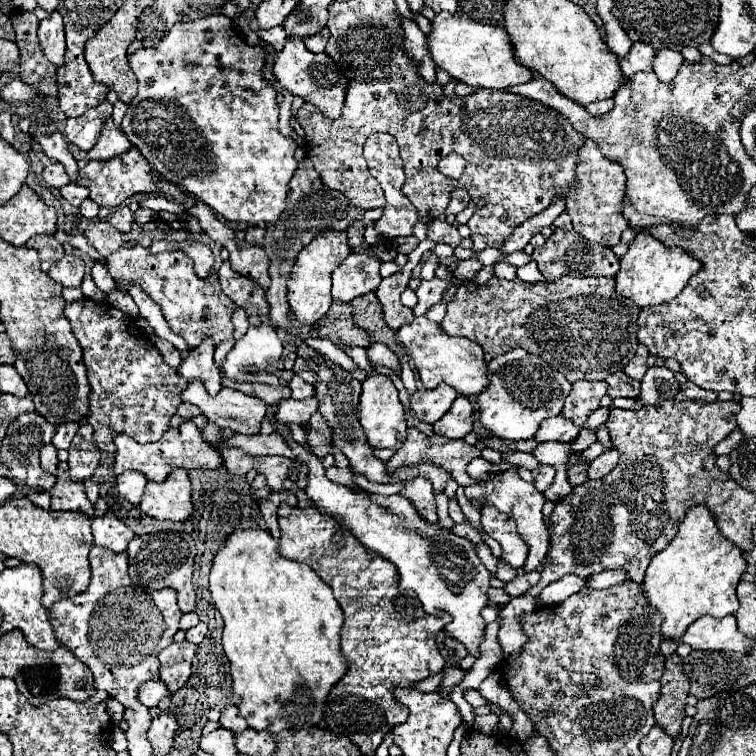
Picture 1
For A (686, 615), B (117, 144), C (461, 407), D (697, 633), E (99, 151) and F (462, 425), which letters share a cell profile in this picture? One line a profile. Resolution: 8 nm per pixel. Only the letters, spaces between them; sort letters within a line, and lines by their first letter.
A
B E
C F
D

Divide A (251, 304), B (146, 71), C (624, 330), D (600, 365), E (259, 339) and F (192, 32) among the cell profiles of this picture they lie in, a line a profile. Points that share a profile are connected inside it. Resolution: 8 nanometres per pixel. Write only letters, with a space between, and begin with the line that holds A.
A
B F
C D
E

